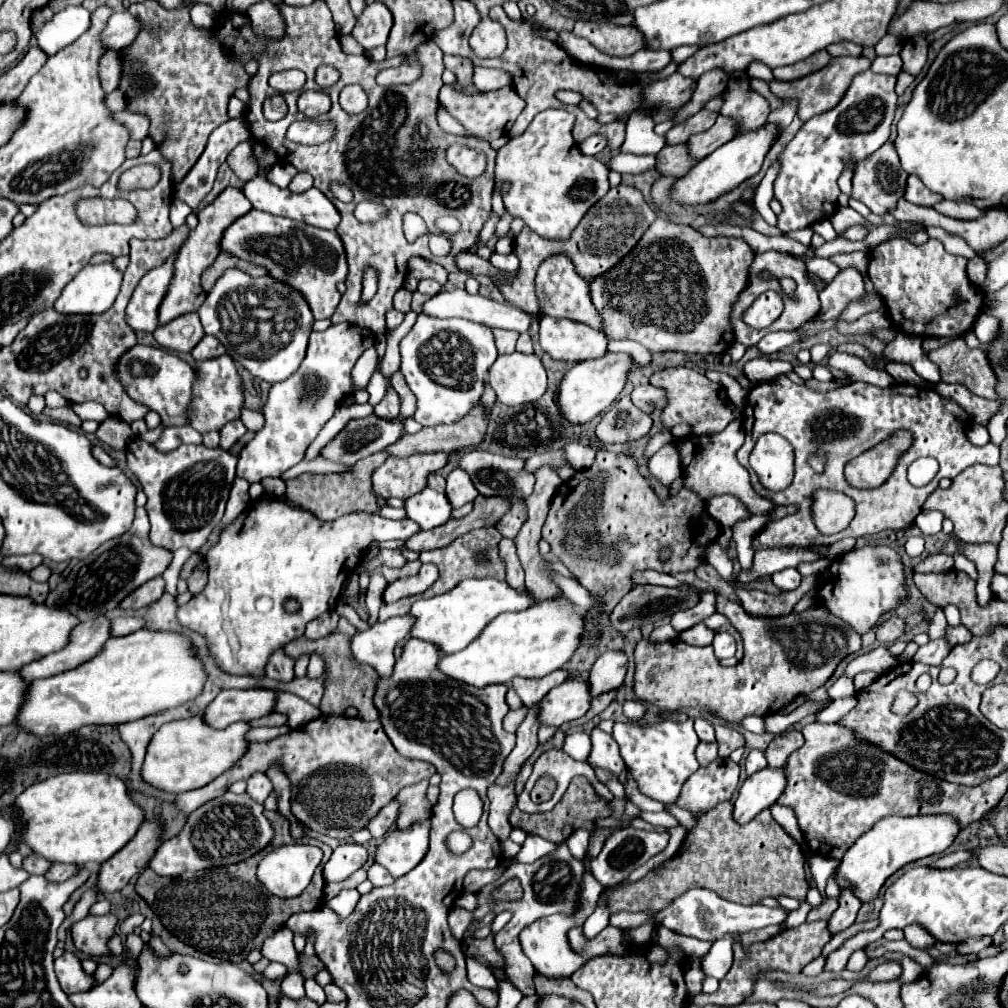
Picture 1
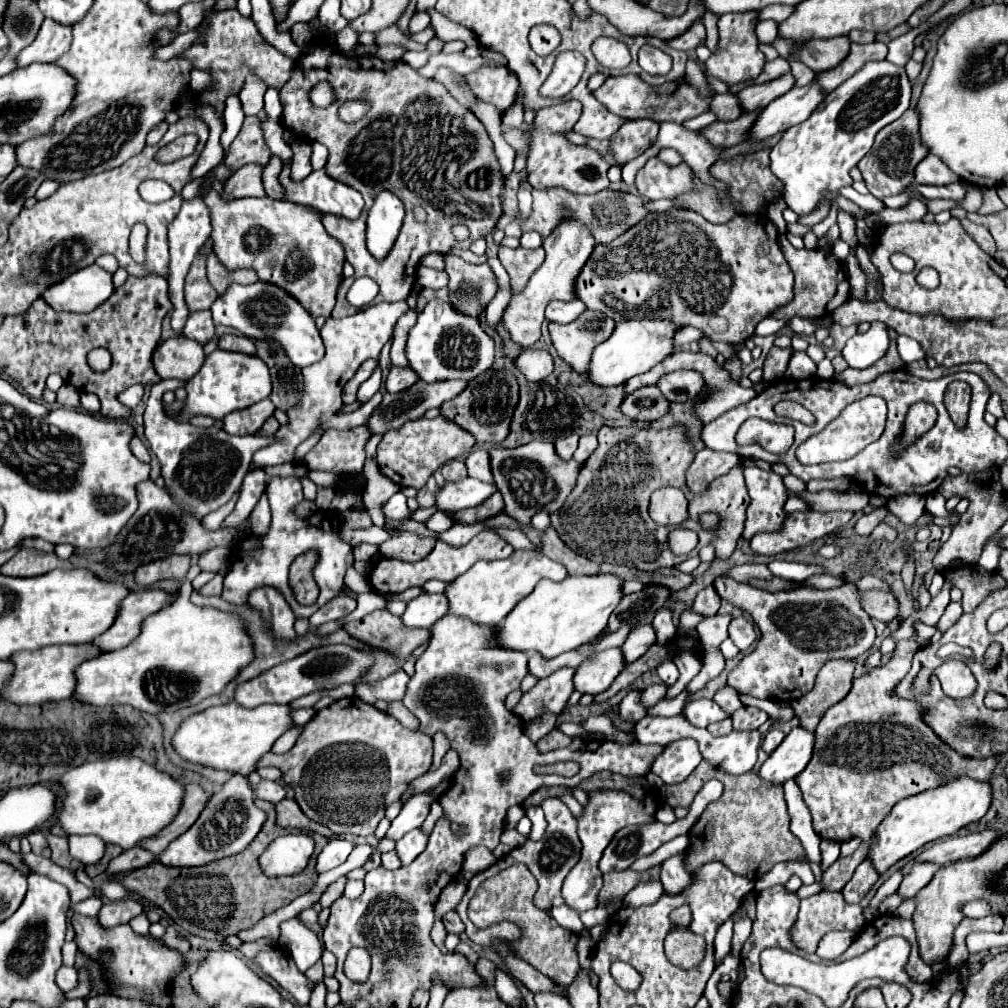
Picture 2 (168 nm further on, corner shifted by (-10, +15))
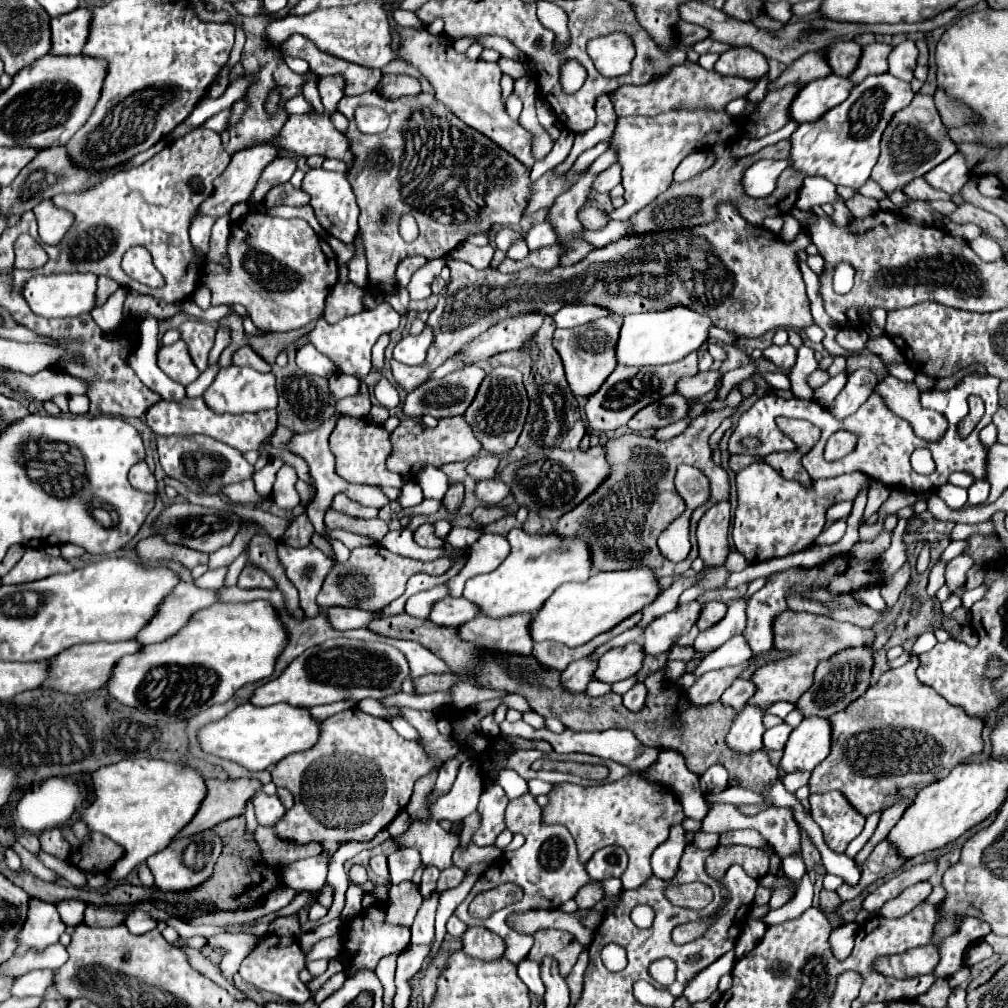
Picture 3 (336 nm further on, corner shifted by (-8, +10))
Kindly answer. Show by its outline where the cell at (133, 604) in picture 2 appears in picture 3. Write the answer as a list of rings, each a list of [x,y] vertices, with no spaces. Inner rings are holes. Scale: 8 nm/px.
[[[180,583],[174,593],[160,605],[160,613],[136,635],[136,641],[142,645],[166,641],[176,635],[192,613],[218,603],[218,591],[196,587],[194,583]]]

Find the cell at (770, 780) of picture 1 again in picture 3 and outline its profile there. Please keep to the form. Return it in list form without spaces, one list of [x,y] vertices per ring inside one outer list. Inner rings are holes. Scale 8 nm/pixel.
[[[804,717],[804,721],[790,733],[780,767],[786,773],[812,771],[822,763],[832,745],[832,725],[822,717]]]

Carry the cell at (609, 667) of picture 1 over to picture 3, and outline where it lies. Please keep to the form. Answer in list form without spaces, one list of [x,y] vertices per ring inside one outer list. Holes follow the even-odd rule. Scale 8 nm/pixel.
[[[690,601],[684,603],[680,607],[676,607],[674,611],[654,619],[646,631],[644,631],[644,639],[642,639],[642,649],[648,655],[660,655],[664,651],[668,651],[678,637],[686,635],[692,625],[698,621],[700,617],[700,609],[704,605],[700,601]]]

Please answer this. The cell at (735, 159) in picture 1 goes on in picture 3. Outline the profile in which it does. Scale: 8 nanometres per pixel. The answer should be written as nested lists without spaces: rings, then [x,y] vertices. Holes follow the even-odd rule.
[[[834,73],[808,83],[794,99],[790,107],[790,117],[800,123],[816,121],[828,109],[840,105],[840,101],[846,101],[848,93],[852,91],[852,85],[854,83],[848,77],[840,77]]]

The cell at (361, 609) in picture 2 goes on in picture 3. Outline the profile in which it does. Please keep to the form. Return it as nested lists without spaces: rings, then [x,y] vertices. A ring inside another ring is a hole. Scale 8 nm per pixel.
[[[484,533],[484,537],[480,537],[480,541],[476,541],[476,545],[470,547],[470,559],[466,563],[466,567],[448,583],[450,595],[452,597],[460,597],[464,583],[480,573],[490,573],[494,571],[510,553],[510,543],[504,535],[494,535],[494,533]]]

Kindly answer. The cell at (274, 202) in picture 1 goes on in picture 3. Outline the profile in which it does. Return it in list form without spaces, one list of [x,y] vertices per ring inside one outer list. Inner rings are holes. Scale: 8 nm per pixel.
[[[310,169],[304,177],[304,185],[302,189],[312,197],[312,207],[314,213],[320,221],[320,225],[326,229],[328,235],[340,239],[342,243],[352,243],[356,233],[358,233],[358,205],[356,205],[356,197],[352,191],[352,185],[346,179],[346,173],[332,173],[332,171],[324,171],[324,169]]]

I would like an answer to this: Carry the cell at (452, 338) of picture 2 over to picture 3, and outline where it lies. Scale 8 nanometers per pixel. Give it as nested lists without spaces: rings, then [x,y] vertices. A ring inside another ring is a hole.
[[[426,327],[422,335],[406,335],[402,341],[394,347],[394,359],[404,365],[422,365],[426,359],[426,351],[432,343],[432,331]]]

